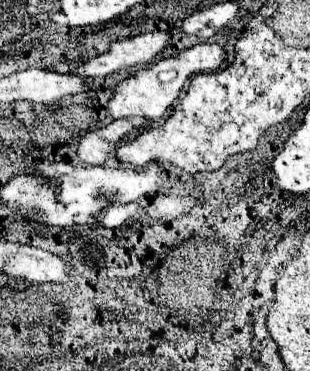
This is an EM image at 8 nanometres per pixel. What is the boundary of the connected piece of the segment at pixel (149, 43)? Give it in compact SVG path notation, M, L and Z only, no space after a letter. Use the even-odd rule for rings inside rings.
M147 32L147 34L137 34L125 40L115 40L107 52L71 68L69 74L95 78L95 76L113 74L121 68L147 64L159 52L163 52L163 48L169 46L169 38L171 36L167 32Z

